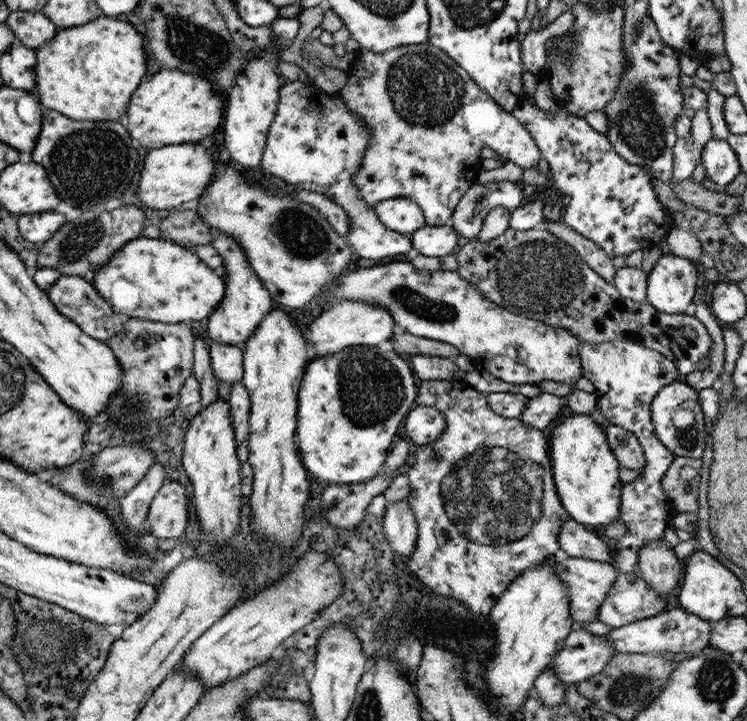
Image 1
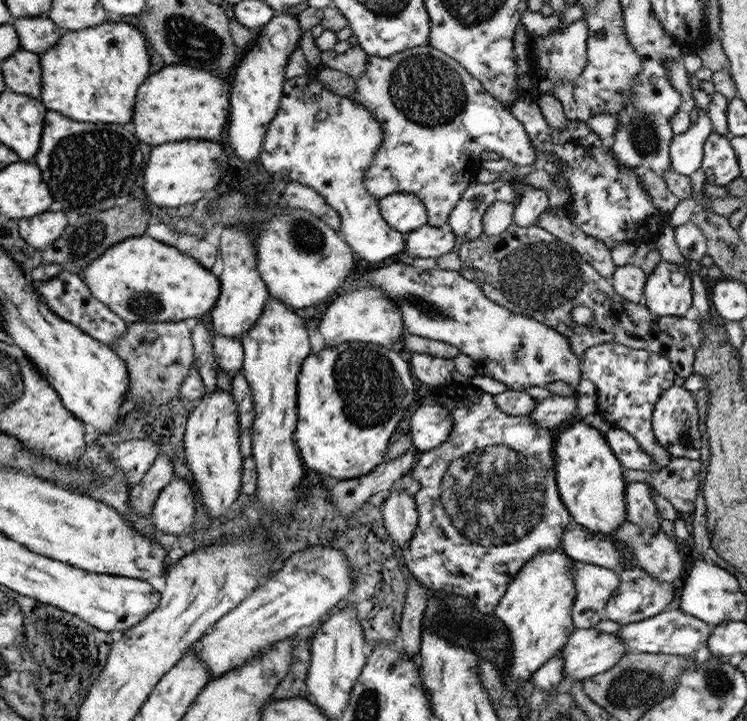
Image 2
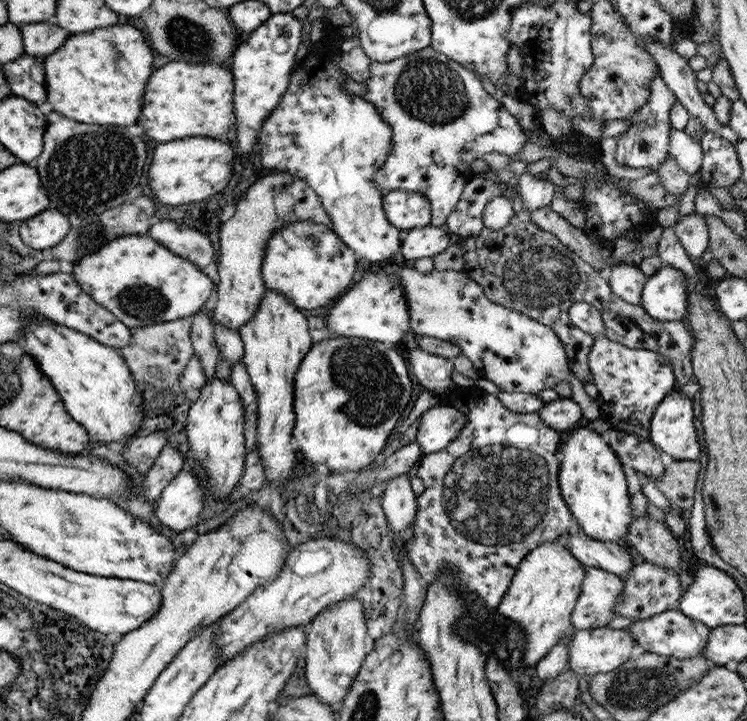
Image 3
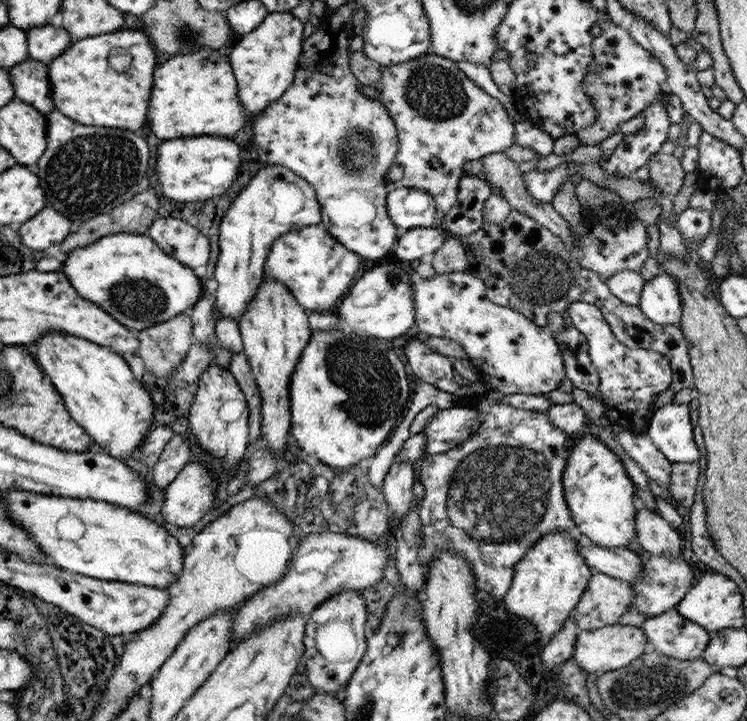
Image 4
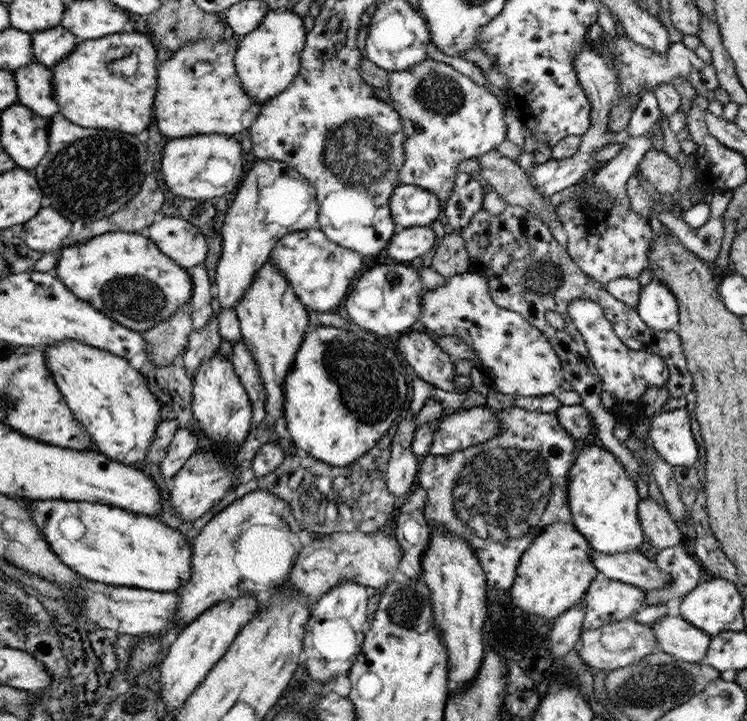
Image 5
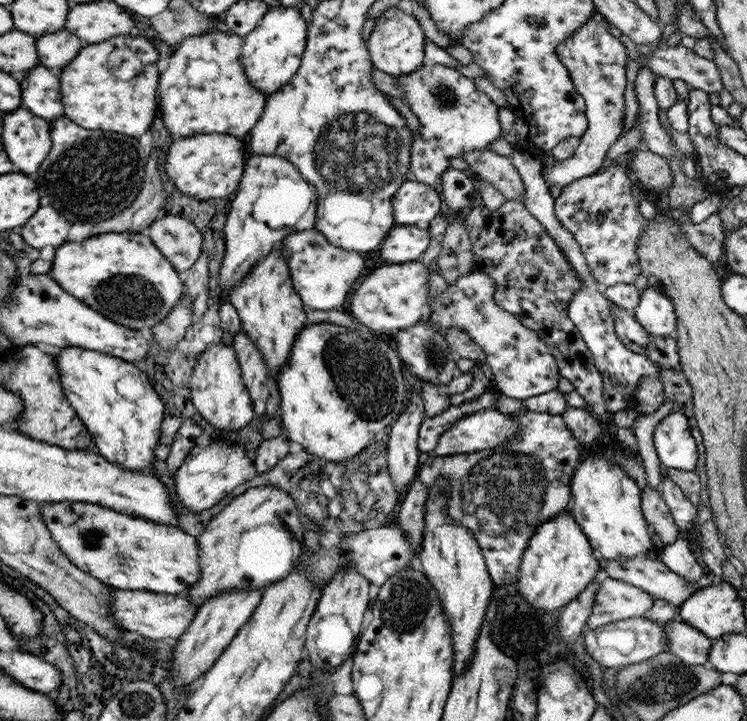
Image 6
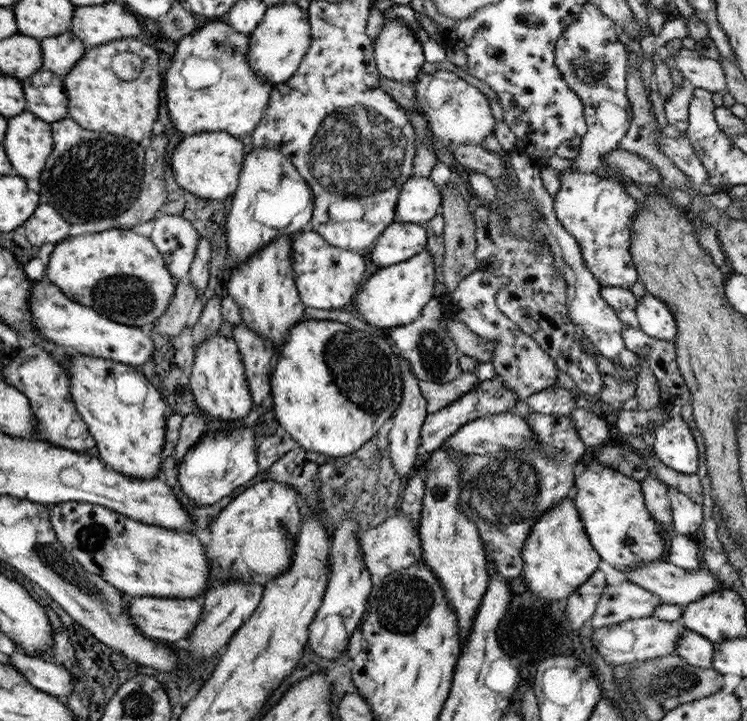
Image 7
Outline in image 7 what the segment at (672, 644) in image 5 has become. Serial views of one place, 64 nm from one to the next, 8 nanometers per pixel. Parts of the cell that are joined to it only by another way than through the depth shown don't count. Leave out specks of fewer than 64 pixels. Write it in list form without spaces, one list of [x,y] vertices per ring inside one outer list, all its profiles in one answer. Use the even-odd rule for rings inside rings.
[[[684,629],[678,637],[678,656],[692,666],[712,668],[715,643],[690,629]]]

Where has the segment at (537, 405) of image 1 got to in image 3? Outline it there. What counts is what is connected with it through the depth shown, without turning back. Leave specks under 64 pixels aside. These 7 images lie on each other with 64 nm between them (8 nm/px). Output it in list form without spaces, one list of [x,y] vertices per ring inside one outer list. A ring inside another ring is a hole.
[[[572,397],[552,400],[537,413],[544,420],[544,424],[548,424],[550,428],[554,428],[563,434],[580,426],[579,423],[584,417],[579,401]]]

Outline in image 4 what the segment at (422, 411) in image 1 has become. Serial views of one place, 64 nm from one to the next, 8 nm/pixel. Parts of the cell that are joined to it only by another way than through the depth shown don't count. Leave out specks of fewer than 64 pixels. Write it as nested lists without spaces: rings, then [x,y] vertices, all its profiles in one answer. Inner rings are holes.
[[[468,407],[438,410],[423,428],[426,434],[426,454],[446,452],[464,443],[476,431],[478,413]]]

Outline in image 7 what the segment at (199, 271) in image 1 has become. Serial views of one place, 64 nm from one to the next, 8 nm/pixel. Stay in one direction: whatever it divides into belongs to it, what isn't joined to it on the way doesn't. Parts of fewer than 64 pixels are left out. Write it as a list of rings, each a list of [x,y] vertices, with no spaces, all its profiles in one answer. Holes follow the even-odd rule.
[[[106,230],[63,240],[54,245],[45,275],[68,297],[95,309],[100,316],[146,329],[170,306],[179,282],[158,246],[130,230]]]

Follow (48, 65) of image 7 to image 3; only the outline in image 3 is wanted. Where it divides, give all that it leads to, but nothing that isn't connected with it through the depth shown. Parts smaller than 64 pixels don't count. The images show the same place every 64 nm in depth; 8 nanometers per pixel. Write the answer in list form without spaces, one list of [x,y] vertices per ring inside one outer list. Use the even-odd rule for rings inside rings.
[[[20,23],[23,33],[25,50],[33,57],[47,58],[54,51],[60,50],[68,40],[70,34],[58,24],[48,23]]]

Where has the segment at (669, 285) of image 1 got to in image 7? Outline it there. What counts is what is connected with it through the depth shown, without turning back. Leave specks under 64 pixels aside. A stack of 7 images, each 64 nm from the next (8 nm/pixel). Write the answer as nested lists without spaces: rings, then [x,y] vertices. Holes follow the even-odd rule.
[[[647,292],[638,301],[635,311],[639,328],[652,339],[667,342],[675,339],[677,322],[662,299]]]

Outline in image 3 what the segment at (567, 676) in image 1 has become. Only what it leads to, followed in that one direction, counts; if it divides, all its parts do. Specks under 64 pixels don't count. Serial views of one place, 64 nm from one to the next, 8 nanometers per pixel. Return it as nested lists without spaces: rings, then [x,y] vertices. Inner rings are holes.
[[[604,626],[576,630],[568,641],[568,667],[581,676],[607,673],[630,658],[635,645],[627,629],[610,630]]]

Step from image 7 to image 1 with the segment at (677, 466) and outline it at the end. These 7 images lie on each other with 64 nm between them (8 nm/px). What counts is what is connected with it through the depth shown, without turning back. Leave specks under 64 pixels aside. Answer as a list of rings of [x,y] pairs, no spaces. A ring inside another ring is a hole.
[[[683,379],[661,388],[651,405],[651,419],[658,440],[677,457],[701,459],[706,446],[706,420],[699,402],[699,392]]]

